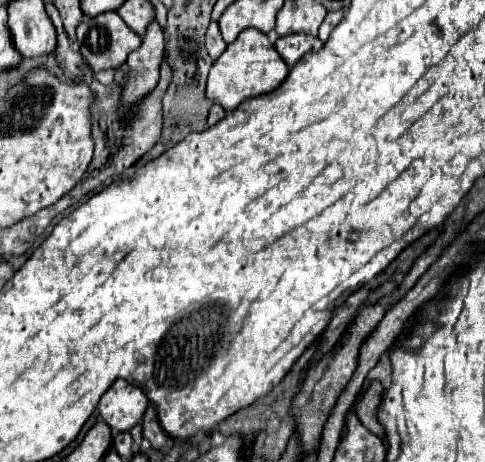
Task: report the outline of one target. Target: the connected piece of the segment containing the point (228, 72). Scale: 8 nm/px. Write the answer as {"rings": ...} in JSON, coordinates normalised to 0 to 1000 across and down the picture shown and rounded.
{"rings":[[[509,61],[439,134],[427,169],[427,212],[435,212],[439,221],[456,225],[468,238],[485,238],[509,212],[555,203],[567,190],[575,190],[592,160],[596,147],[567,108],[567,100],[555,91],[555,82],[534,65]]]}

